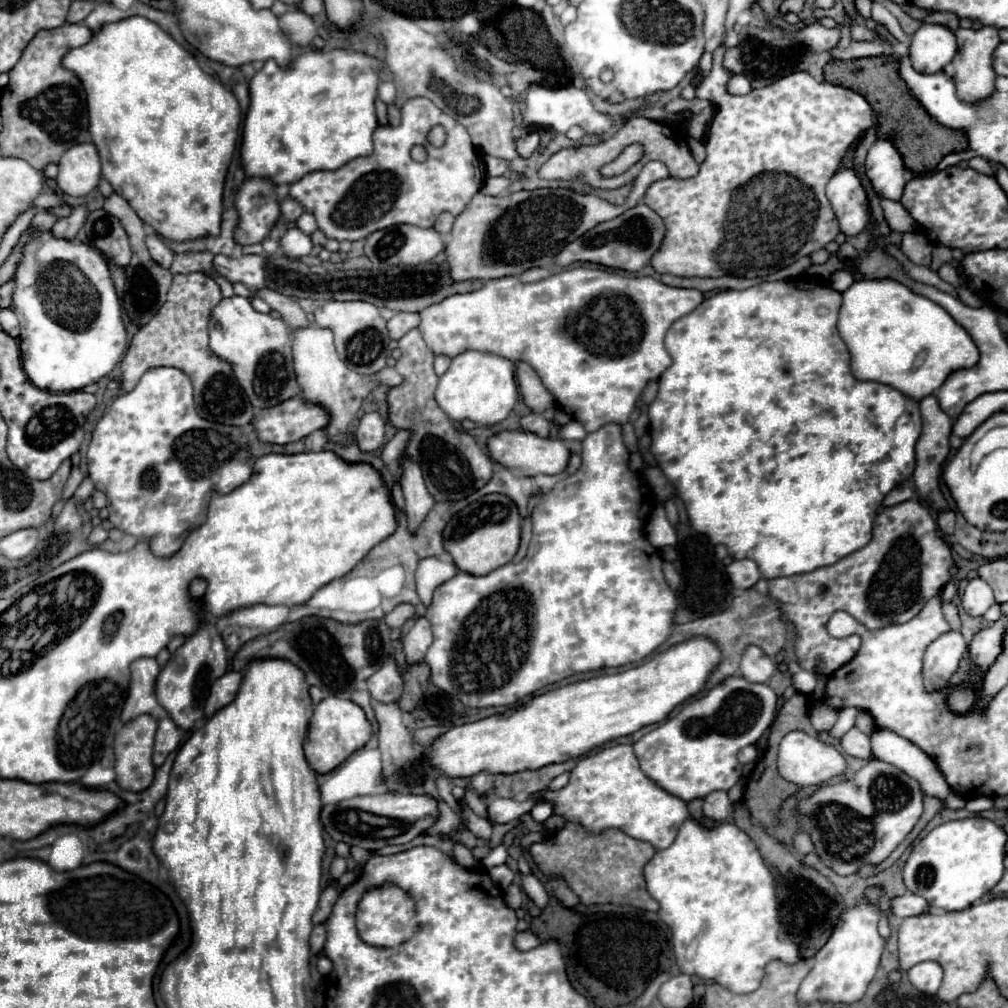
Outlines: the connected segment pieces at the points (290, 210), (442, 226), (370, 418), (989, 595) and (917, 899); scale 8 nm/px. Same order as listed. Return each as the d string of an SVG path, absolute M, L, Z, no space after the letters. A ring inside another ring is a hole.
M285 198L285 200L281 200L281 214L287 220L297 220L303 214L303 208L295 198Z
M443 212L443 214L439 214L439 216L437 216L437 220L435 220L435 226L433 226L433 228L435 228L439 234L447 236L447 234L451 232L451 228L453 228L453 220L455 220L455 216L453 216L453 214Z
M369 412L359 420L359 426L355 430L357 442L363 452L371 452L383 446L385 436L385 420L379 412Z
M981 578L969 580L969 584L963 592L965 612L969 612L971 616L983 616L993 602L995 602L993 590L989 588L989 584L985 580L981 580Z
M905 894L899 896L891 902L891 912L897 918L905 918L905 916L919 916L921 912L929 912L929 902L923 896L917 894Z

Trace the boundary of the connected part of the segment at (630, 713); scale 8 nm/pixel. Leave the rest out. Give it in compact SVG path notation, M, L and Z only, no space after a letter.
M691 638L683 644L677 644L669 648L667 652L661 652L653 656L649 662L641 666L633 666L625 672L619 674L609 674L609 676L597 676L591 680L567 684L561 688L553 688L541 696L531 698L523 706L509 710L505 714L489 716L471 724L455 726L447 730L445 734L437 736L433 744L429 746L429 752L425 754L423 760L411 764L409 768L403 768L399 774L399 784L407 790L417 788L425 782L427 770L437 770L439 774L447 778L471 778L479 772L523 772L523 770L533 770L533 768L543 768L545 764L555 764L555 762L565 762L571 758L577 758L581 754L587 754L591 748L597 748L609 740L615 740L619 736L633 734L635 730L661 722L669 716L669 712L685 702L687 698L695 696L703 686L711 670L719 664L721 652L719 648L707 640L707 638Z

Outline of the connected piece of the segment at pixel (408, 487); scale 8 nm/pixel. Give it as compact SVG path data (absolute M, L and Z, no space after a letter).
M403 458L403 476L401 476L403 496L405 496L405 510L409 518L409 526L417 528L419 522L427 516L427 512L433 508L435 500L425 488L425 478L421 464L417 464L413 458Z

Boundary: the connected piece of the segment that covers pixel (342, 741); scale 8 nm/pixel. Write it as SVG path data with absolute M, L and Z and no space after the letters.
M329 696L315 706L313 718L309 722L309 734L305 742L305 756L309 766L317 774L329 774L339 764L343 764L355 750L363 748L371 738L371 724L365 718L365 712L351 700Z

